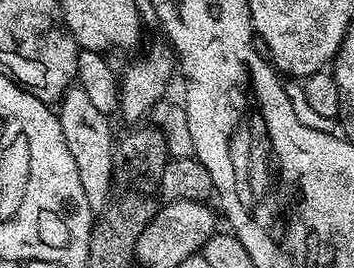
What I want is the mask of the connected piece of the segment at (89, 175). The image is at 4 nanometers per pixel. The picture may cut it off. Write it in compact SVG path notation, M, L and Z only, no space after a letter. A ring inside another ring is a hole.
M72 85L57 104L57 114L61 133L65 133L65 145L73 153L73 162L77 164L77 177L81 177L81 189L85 189L92 212L98 213L107 205L111 195L111 178L115 160L116 136L111 136L112 120L94 107L93 101L85 94L85 89Z

